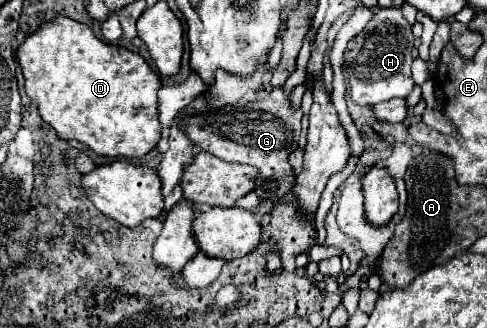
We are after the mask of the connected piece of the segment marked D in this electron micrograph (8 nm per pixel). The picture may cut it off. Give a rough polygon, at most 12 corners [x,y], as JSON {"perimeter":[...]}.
{"perimeter":[[57,16],[17,48],[59,138],[109,158],[157,146],[161,80]]}

